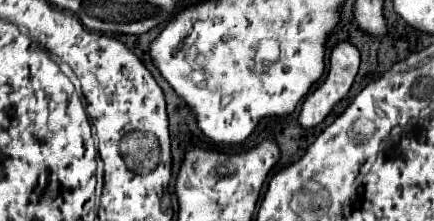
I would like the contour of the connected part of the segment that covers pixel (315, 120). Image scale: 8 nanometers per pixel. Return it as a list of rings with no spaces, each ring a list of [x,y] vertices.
[[[337,43],[331,53],[331,69],[325,83],[321,83],[309,97],[305,97],[299,125],[303,129],[317,127],[333,107],[349,93],[359,69],[359,51],[349,43]]]

